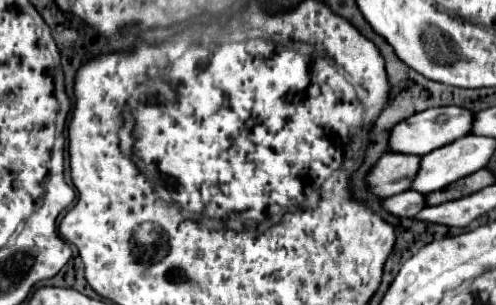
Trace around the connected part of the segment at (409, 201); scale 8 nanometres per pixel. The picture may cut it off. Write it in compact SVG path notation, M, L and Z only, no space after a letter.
M407 190L407 192L401 192L397 196L385 198L383 206L395 216L413 218L415 214L419 214L427 206L427 196L417 192L417 190Z

